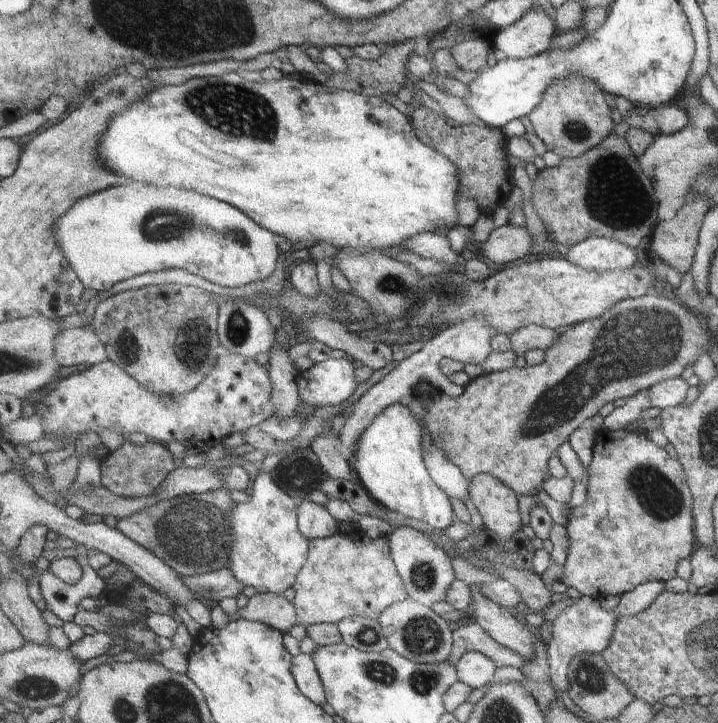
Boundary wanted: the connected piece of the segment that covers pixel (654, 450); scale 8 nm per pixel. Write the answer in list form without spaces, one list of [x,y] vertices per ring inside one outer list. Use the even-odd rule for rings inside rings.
[[[602,428],[593,435],[592,458],[586,470],[586,497],[582,505],[568,510],[564,526],[569,545],[560,582],[575,588],[582,596],[598,600],[609,594],[621,596],[641,583],[667,582],[675,577],[677,561],[689,558],[695,538],[692,496],[681,463],[655,446],[639,429],[612,431]]]

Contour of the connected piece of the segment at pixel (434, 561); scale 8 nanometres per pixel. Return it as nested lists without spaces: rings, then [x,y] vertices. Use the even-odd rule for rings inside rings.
[[[411,526],[394,529],[389,537],[391,556],[394,557],[395,566],[403,577],[411,598],[428,607],[445,601],[450,586],[458,578],[456,570],[453,570],[451,557],[439,545],[436,545],[430,536]]]

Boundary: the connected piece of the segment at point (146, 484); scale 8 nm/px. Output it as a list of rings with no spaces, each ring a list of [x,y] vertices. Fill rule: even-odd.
[[[127,439],[121,448],[109,452],[99,461],[103,486],[111,492],[127,498],[152,495],[162,485],[165,478],[177,468],[166,445],[151,440],[148,440],[148,444],[145,443],[143,446],[135,446]]]

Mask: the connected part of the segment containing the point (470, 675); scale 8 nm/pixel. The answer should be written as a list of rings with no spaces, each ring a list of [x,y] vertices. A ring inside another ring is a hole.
[[[469,651],[464,654],[456,664],[458,680],[465,683],[472,689],[477,690],[492,684],[495,678],[497,666],[491,658],[477,651]]]

